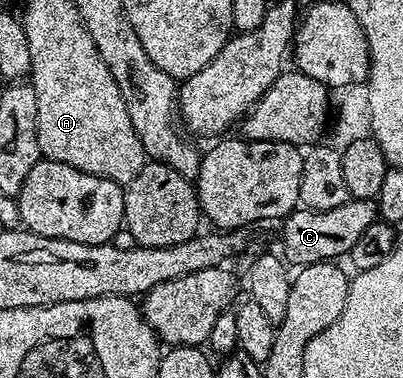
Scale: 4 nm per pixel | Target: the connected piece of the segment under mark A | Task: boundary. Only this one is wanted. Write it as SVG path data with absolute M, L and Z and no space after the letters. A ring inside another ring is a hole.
M95 42L89 43L89 54L85 54L85 90L35 90L35 99L39 101L39 150L42 157L55 162L63 162L75 170L83 170L87 174L95 174L107 178L119 185L126 185L143 170L147 157L139 142L139 134L135 134L135 126L131 126L131 118L127 114L127 106L123 102L123 94L119 94L119 86L115 86L115 78L111 78L111 70L107 70L107 62L99 58L99 50L95 50Z

